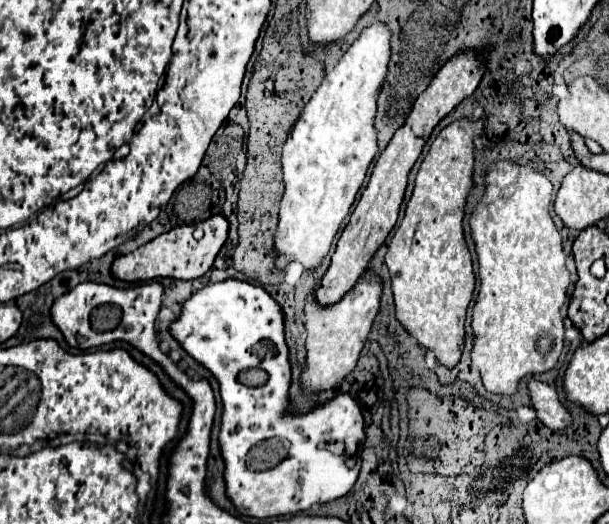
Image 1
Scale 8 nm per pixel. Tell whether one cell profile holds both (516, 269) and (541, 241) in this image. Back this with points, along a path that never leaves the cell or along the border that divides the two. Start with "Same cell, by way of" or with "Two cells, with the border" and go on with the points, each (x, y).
Same cell, by way of (536, 263)

